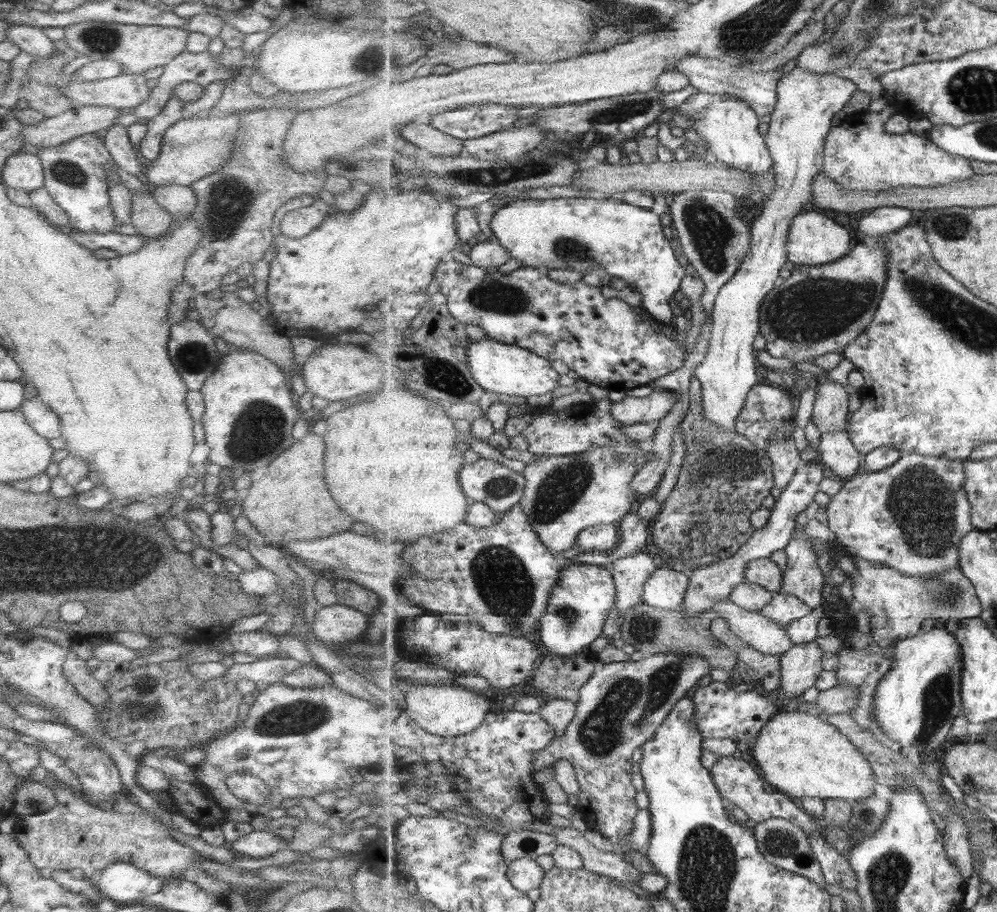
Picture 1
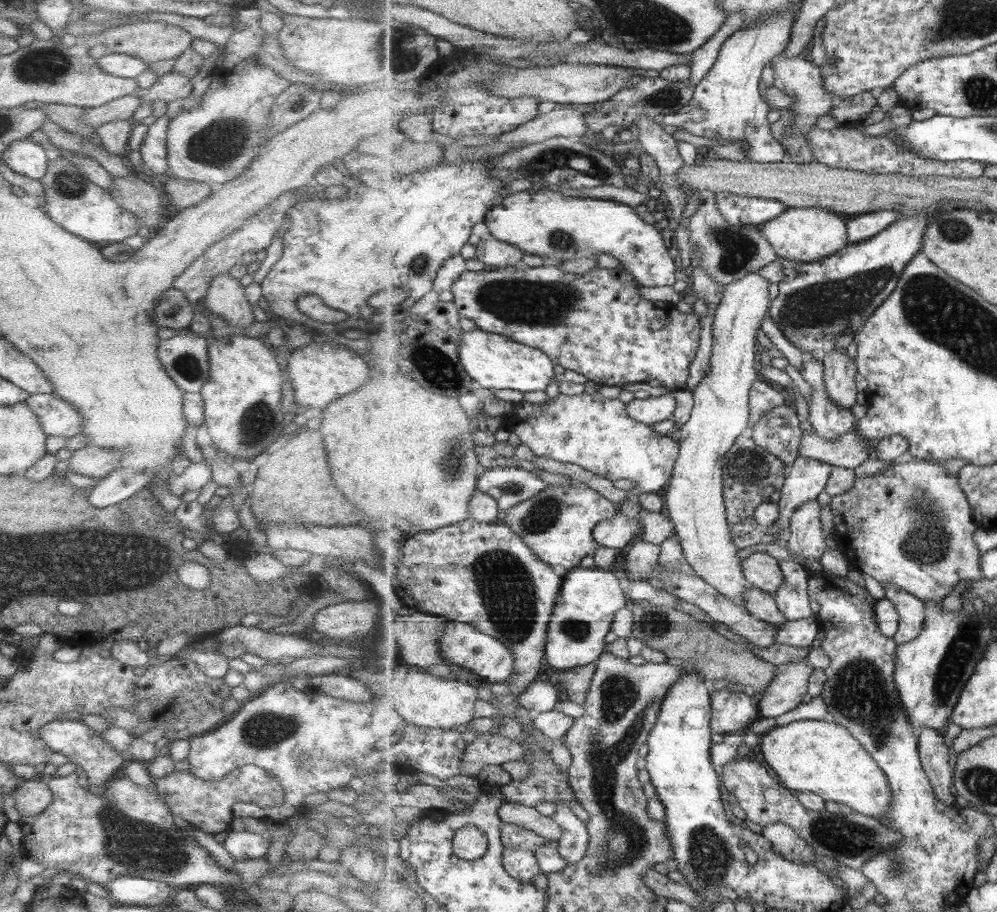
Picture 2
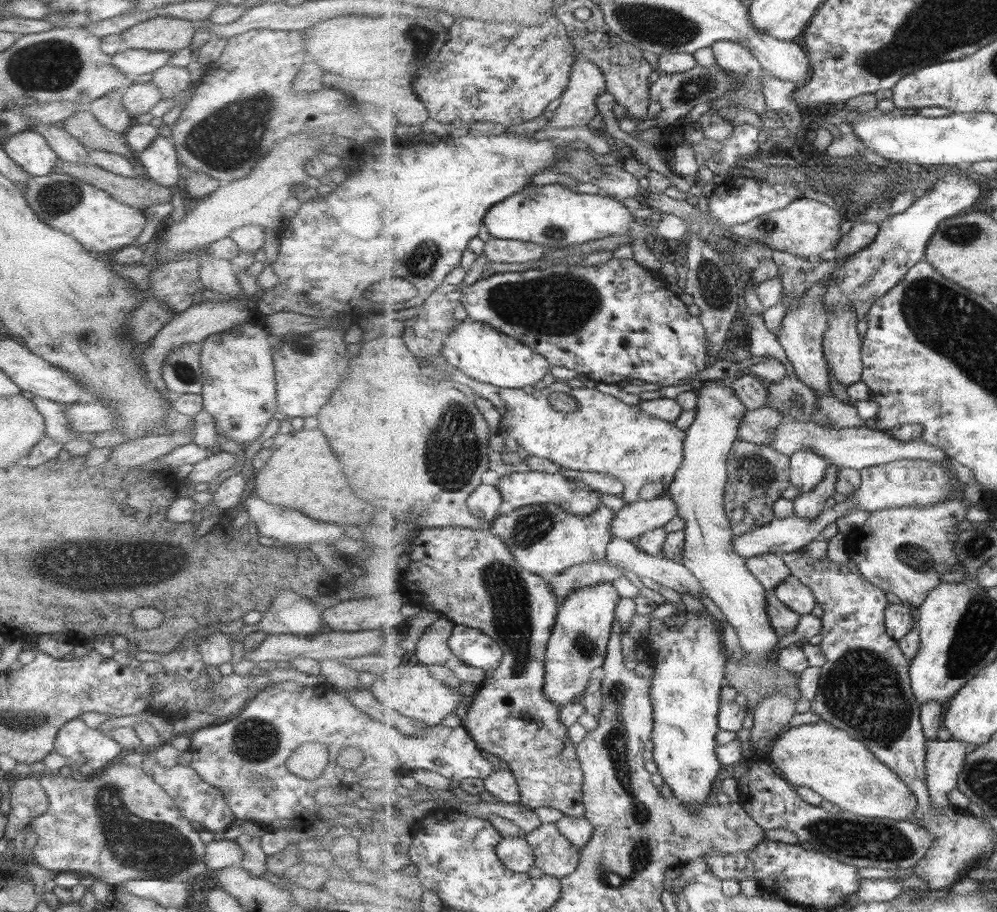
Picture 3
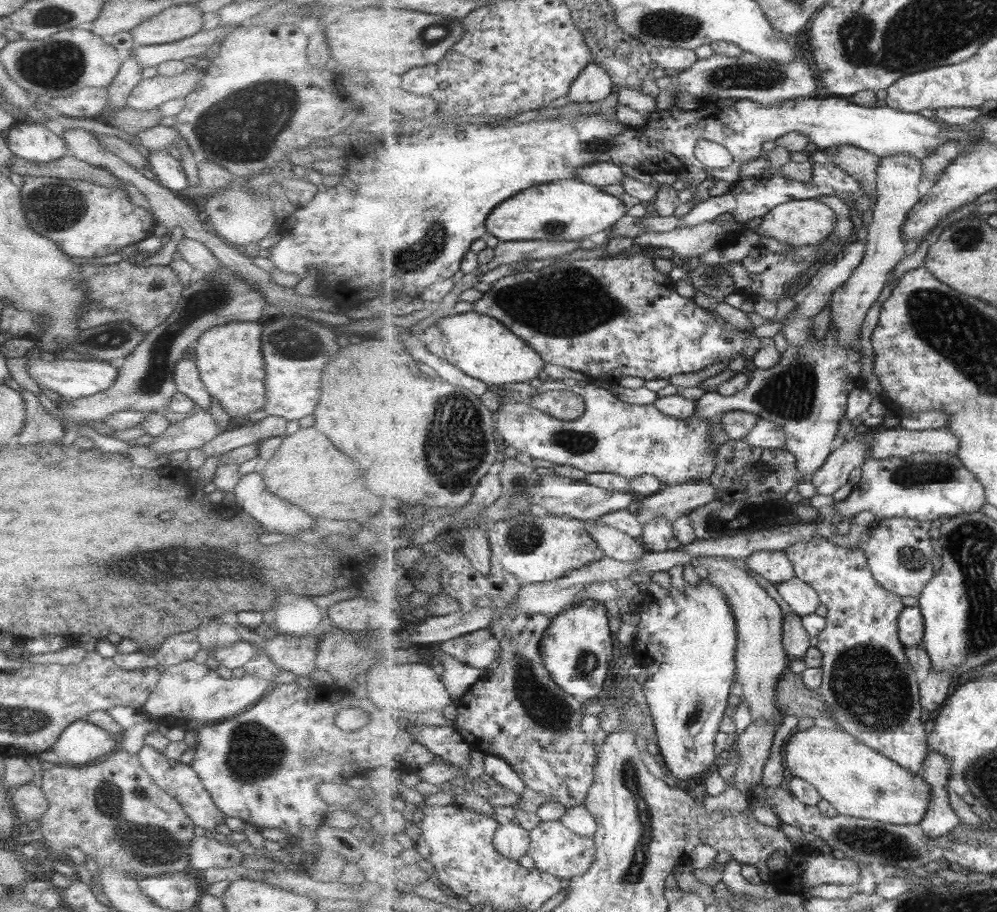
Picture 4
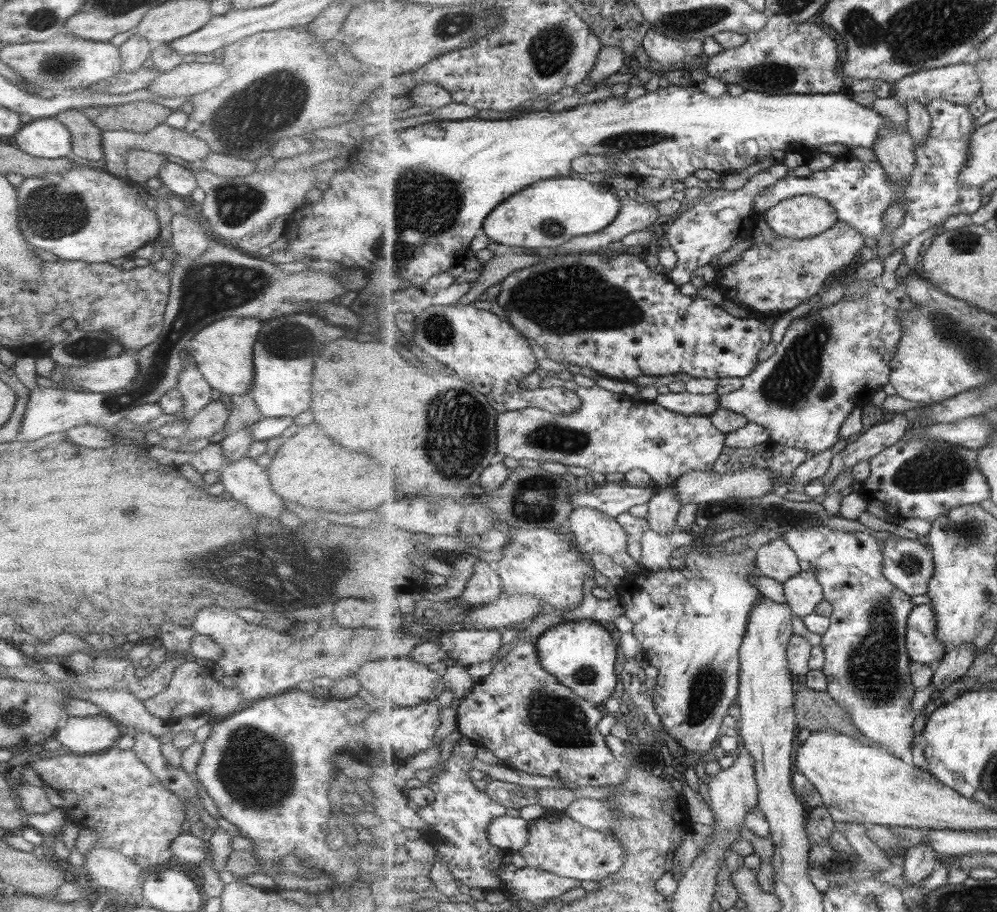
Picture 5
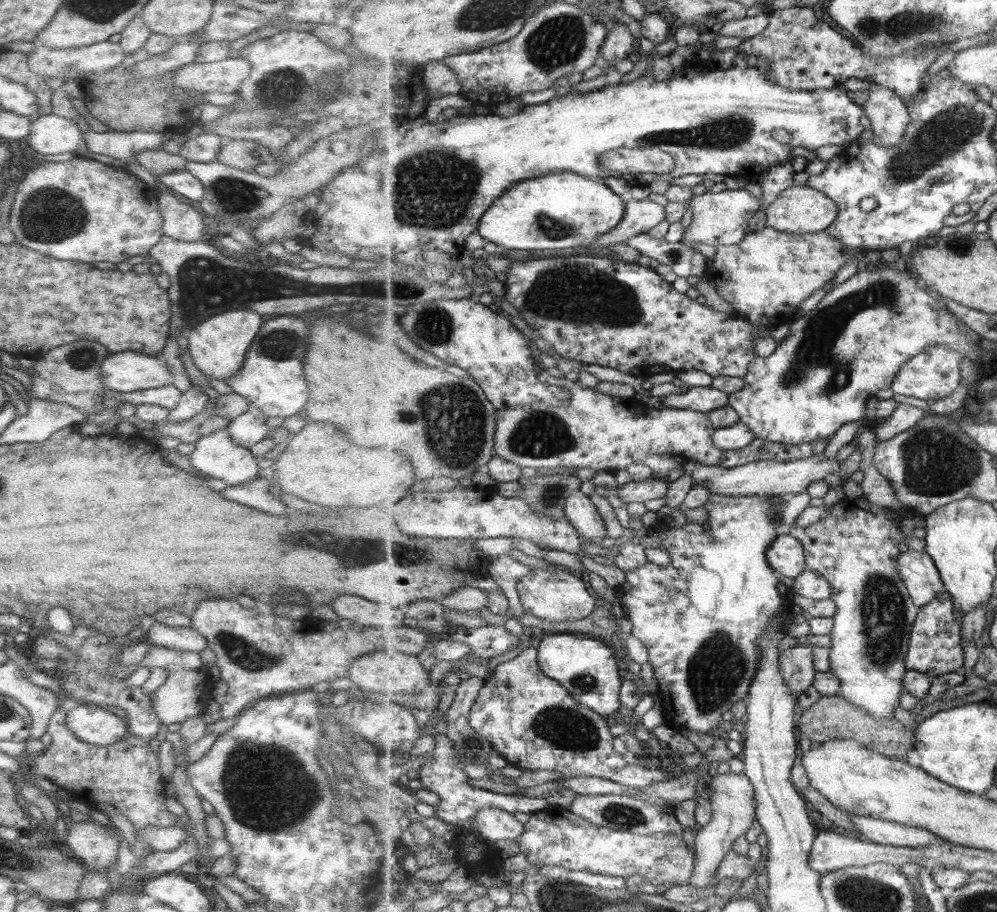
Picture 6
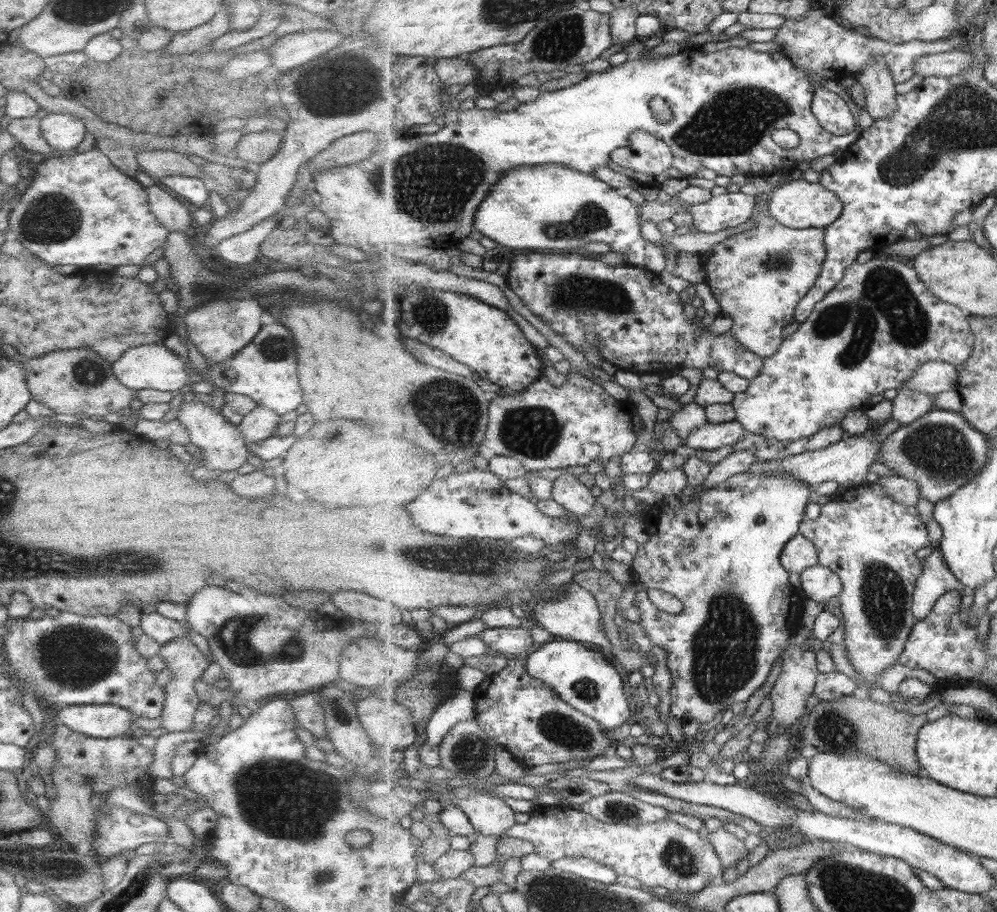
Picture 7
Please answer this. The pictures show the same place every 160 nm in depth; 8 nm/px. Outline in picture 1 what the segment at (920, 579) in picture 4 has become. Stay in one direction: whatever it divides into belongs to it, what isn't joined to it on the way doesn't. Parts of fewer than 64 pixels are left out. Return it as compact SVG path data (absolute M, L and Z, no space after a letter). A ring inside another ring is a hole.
M902 453L894 466L883 471L865 473L863 470L847 480L844 489L830 498L827 506L829 528L835 532L840 547L845 545L872 563L896 568L911 576L928 579L952 568L960 568L960 544L973 532L972 502L965 492L965 464L961 460Z

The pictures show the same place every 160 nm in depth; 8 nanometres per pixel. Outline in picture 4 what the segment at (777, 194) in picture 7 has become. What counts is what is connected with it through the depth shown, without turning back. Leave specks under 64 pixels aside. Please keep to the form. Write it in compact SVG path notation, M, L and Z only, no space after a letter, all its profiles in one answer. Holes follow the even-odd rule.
M819 199L790 200L788 203L775 207L759 221L751 224L753 231L759 236L775 238L787 246L817 246L830 238L837 224L837 214L833 208L820 202Z

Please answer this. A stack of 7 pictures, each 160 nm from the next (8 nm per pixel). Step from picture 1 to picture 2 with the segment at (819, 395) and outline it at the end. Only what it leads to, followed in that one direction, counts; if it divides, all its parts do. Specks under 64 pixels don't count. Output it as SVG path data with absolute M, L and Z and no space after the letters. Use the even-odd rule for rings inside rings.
M828 348L821 354L821 359L824 361L824 379L830 399L841 408L855 406L859 394L855 358L849 358L845 349Z

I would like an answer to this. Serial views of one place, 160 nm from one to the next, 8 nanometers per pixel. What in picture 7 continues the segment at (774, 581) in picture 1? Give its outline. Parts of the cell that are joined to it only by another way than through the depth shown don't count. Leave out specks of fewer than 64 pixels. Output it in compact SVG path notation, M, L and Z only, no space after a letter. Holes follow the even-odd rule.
M800 534L789 540L780 557L781 564L789 572L797 572L797 574L819 565L820 559L816 544Z

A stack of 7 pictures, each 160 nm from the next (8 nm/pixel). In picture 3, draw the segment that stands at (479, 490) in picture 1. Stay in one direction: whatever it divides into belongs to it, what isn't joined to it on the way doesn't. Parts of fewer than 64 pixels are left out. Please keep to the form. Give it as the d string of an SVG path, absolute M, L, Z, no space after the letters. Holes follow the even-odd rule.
M515 472L504 475L500 478L497 489L501 491L504 501L514 509L533 504L555 504L565 507L567 512L577 516L591 516L599 506L603 506L600 500L601 492L595 492L591 488L577 488L563 472L548 474L545 472Z

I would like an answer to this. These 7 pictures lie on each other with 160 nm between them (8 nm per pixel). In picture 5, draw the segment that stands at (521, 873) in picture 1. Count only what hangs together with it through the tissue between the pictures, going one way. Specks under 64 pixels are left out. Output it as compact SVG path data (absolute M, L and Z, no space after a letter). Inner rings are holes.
M501 816L488 826L488 837L499 848L520 851L529 842L530 822L524 818Z

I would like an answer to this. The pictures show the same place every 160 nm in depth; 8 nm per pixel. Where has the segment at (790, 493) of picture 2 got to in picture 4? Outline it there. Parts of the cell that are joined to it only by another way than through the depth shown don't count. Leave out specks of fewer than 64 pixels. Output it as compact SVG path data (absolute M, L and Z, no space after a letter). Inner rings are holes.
M830 322L824 343L819 344L812 332L803 347L788 345L782 354L782 359L773 368L751 369L748 387L735 396L723 396L716 390L705 392L698 400L694 417L699 420L715 420L726 412L745 411L756 414L761 419L774 422L787 433L788 441L785 449L797 457L799 473L805 477L813 476L828 463L829 456L832 456L833 440L837 438L841 418L846 416L851 391L864 387L861 378L861 363L859 363L861 362L859 348L861 348L860 338L852 346L841 346L838 341L838 332Z

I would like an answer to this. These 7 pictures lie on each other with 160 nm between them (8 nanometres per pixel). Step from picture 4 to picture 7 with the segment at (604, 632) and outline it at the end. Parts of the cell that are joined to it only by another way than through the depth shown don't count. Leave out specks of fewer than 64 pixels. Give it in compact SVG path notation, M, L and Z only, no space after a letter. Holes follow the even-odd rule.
M555 638L525 656L528 660L528 671L533 676L549 684L577 710L598 720L603 730L608 731L636 719L637 714L629 706L623 676L596 647Z

